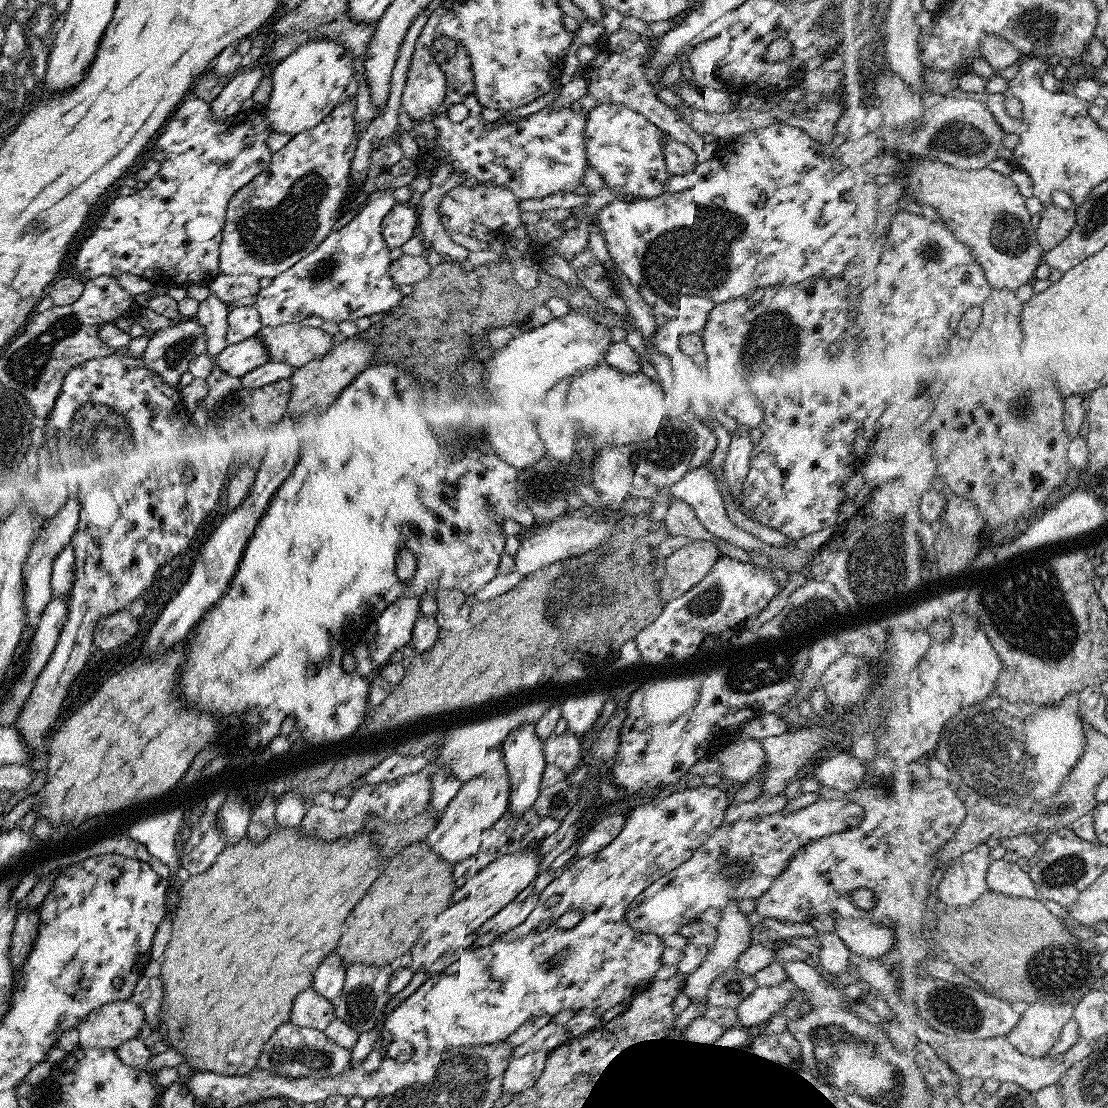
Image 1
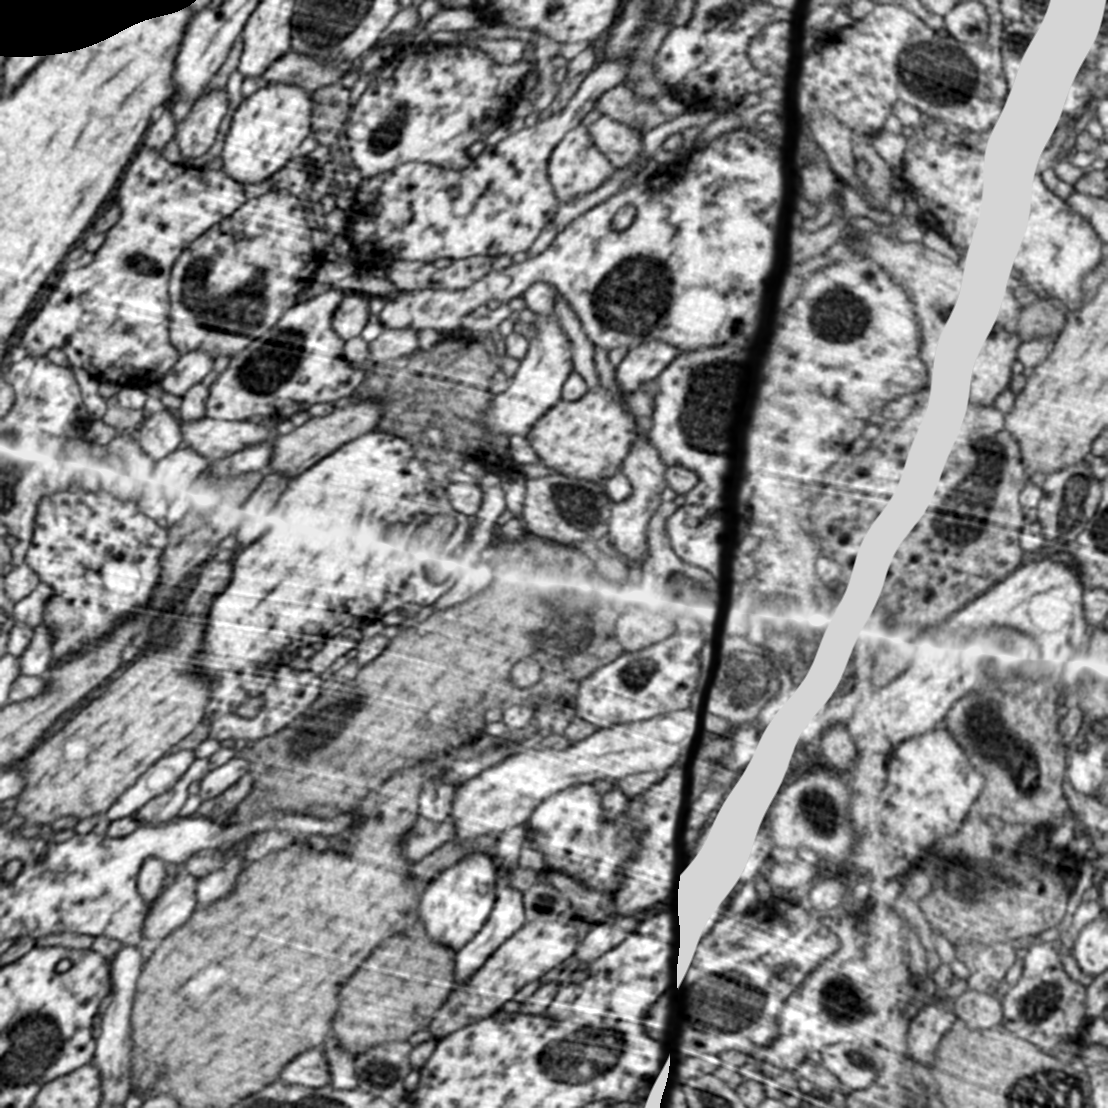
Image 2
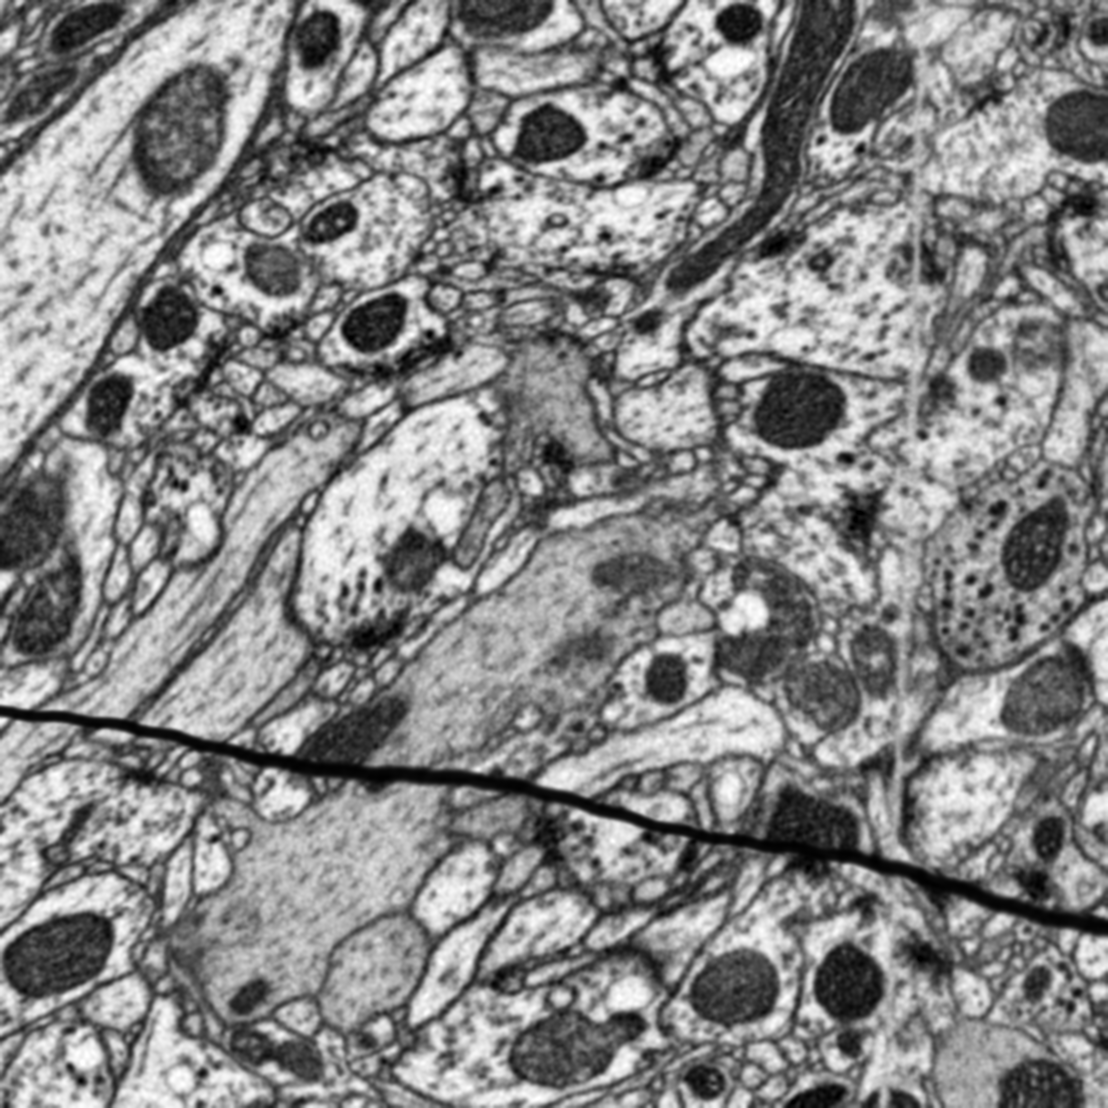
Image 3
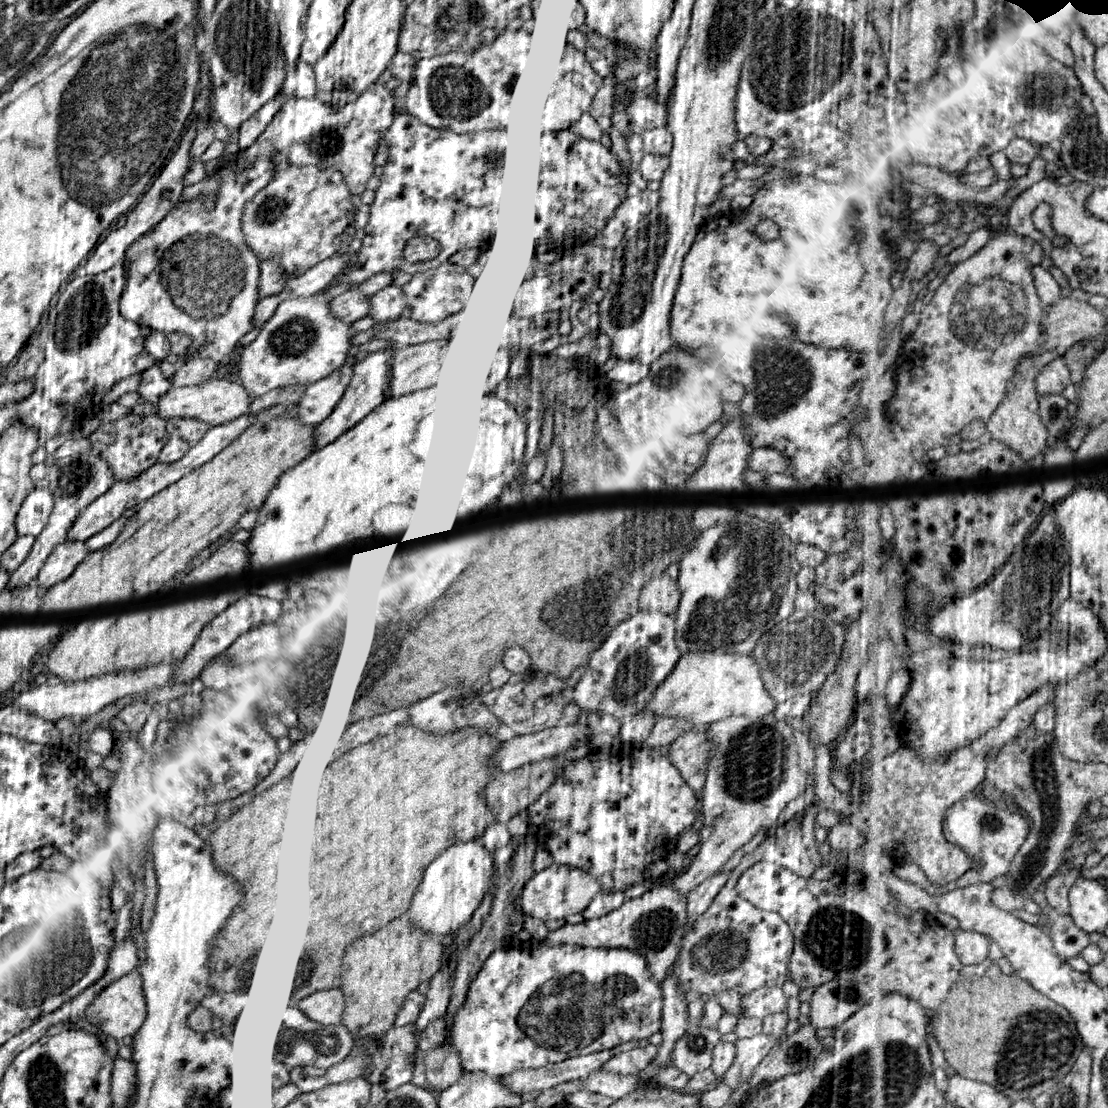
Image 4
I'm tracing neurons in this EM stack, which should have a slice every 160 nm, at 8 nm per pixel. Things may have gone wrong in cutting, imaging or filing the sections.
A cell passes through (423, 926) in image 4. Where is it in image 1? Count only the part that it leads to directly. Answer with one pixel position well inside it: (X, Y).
(466, 829)

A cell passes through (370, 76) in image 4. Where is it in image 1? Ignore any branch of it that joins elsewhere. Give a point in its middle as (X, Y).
(309, 84)

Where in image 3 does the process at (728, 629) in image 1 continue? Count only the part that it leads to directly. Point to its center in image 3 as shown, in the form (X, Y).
(663, 677)

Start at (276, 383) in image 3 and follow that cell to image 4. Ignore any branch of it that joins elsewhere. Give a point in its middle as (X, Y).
(216, 402)

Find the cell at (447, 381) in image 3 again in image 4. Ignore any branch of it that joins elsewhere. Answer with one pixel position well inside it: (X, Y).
(422, 366)

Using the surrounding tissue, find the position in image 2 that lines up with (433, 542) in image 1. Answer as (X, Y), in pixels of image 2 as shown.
(391, 573)

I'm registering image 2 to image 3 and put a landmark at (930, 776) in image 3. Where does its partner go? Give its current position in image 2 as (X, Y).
(903, 750)

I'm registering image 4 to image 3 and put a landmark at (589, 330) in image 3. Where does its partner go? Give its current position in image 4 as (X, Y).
(564, 328)

